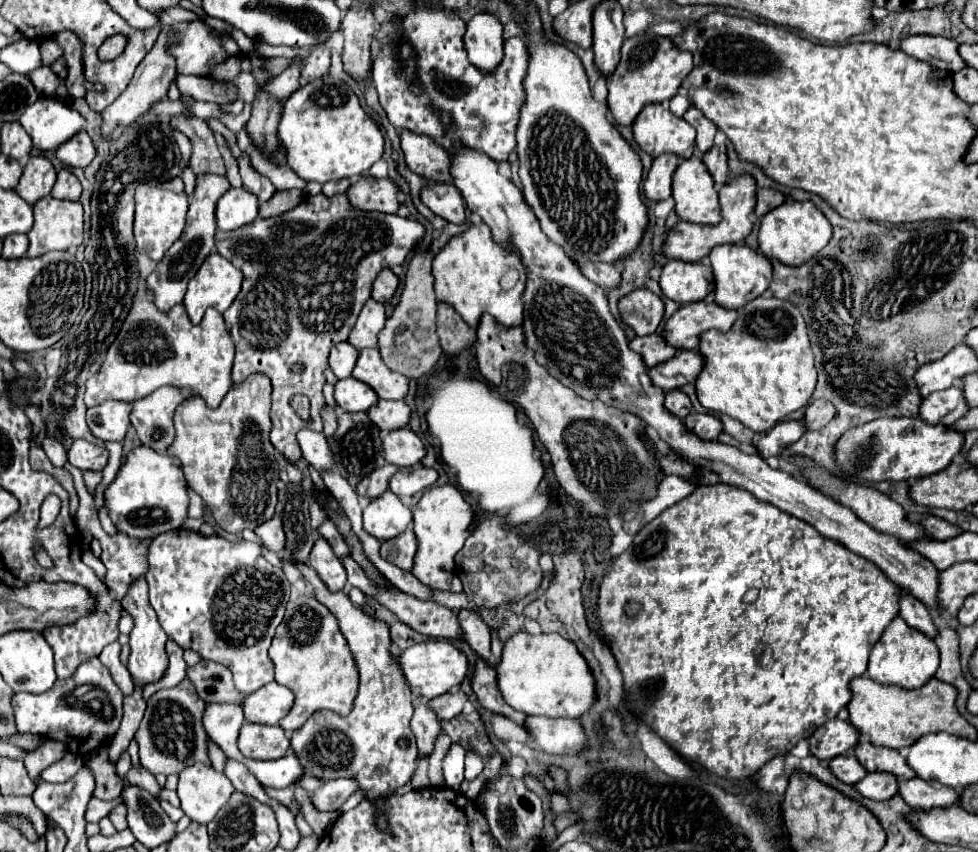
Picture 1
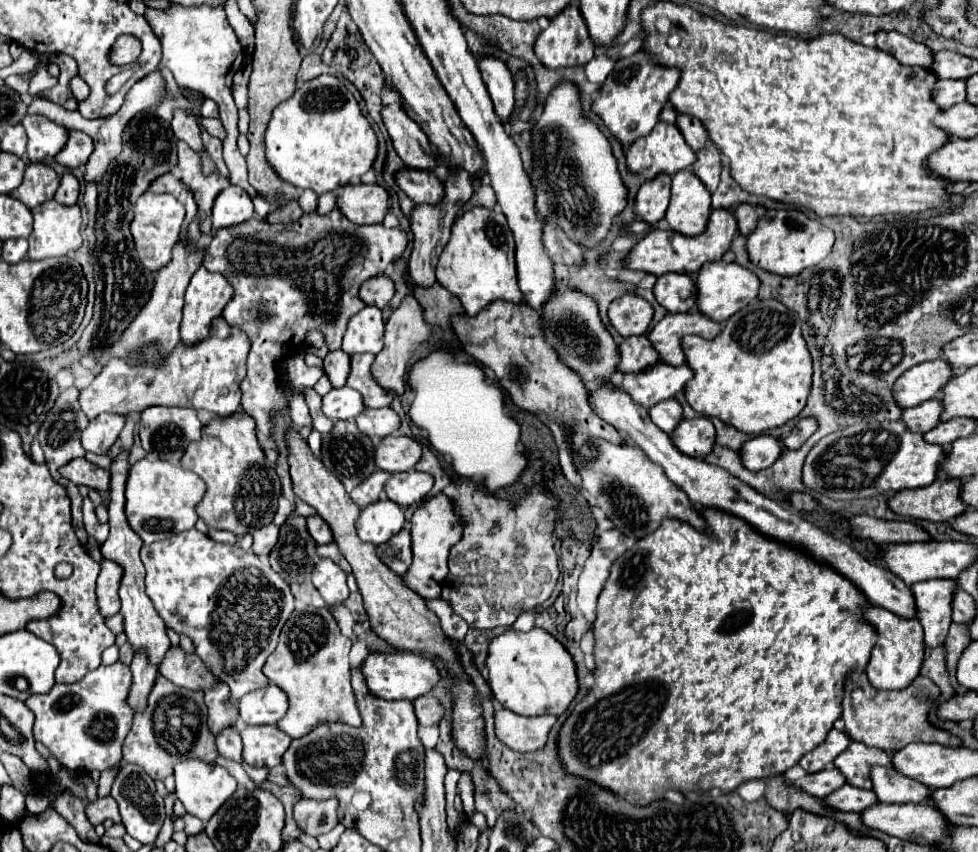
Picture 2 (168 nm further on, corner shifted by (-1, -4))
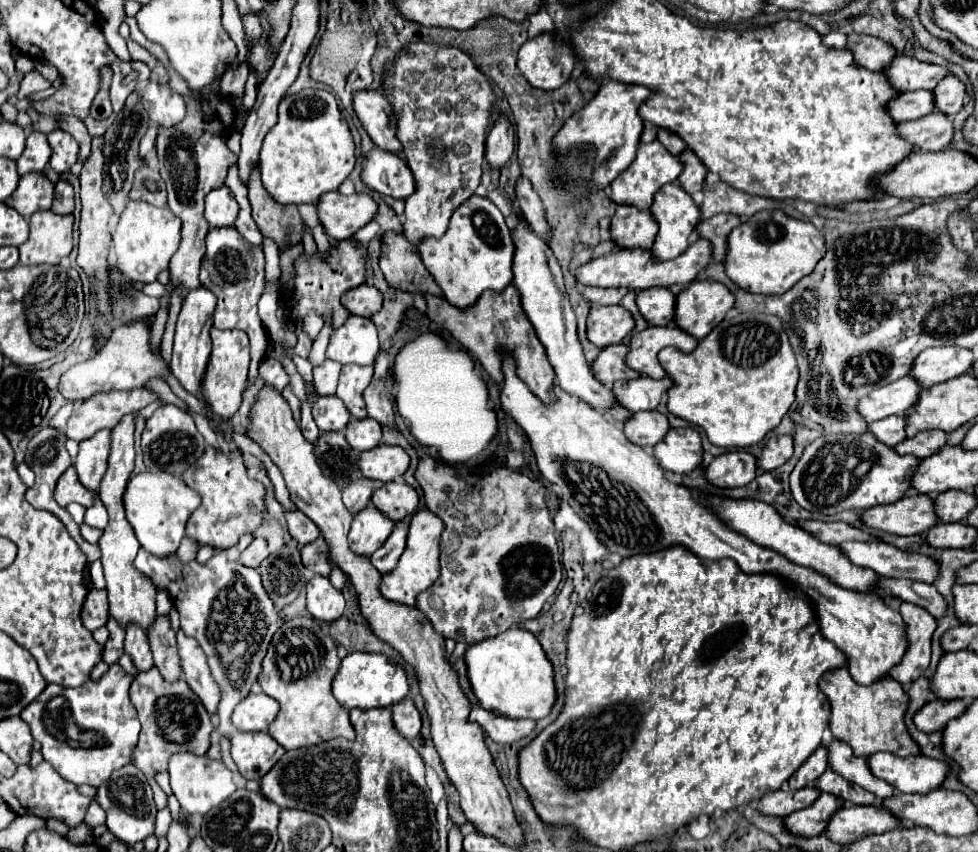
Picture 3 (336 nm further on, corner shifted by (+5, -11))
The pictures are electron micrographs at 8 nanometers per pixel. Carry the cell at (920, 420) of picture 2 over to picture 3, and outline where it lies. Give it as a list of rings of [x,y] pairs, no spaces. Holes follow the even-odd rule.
[[[886,417],[886,419],[880,419],[876,423],[870,423],[868,425],[868,431],[884,445],[888,447],[894,447],[896,443],[904,441],[906,435],[904,435],[904,417]]]

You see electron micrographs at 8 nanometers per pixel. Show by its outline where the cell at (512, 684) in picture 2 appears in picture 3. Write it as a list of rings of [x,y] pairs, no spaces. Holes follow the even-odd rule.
[[[510,627],[492,639],[474,643],[466,649],[464,661],[470,687],[484,709],[512,719],[542,719],[550,713],[556,701],[554,671],[542,645],[530,631]]]

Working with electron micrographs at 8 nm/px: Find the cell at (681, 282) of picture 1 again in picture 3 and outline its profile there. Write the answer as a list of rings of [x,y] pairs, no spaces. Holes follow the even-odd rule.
[[[668,287],[644,289],[636,295],[636,305],[648,325],[670,325],[674,319],[676,297]]]

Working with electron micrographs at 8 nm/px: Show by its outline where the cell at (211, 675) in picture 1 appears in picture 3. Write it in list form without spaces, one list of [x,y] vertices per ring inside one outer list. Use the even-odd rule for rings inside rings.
[[[156,615],[148,627],[148,643],[154,655],[154,665],[168,681],[180,679],[180,659],[176,655],[176,633],[170,627],[168,615]]]

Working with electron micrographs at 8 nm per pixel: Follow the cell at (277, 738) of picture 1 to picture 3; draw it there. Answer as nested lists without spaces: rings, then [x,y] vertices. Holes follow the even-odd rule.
[[[234,733],[232,735],[232,759],[244,779],[260,781],[284,755],[268,733]]]

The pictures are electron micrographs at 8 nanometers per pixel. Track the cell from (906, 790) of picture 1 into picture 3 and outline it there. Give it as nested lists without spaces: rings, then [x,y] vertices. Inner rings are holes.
[[[830,739],[826,743],[826,749],[828,749],[828,765],[830,765],[832,771],[842,775],[850,783],[856,783],[856,785],[872,791],[878,801],[886,799],[888,795],[894,795],[894,789],[888,783],[876,779],[868,771],[866,759],[864,757],[856,757],[846,741]]]

